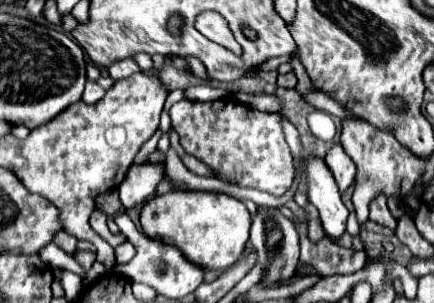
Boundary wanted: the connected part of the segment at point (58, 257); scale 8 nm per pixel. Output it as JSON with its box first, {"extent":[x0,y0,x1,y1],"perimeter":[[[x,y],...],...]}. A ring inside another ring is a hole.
{"extent":[39,243,89,285],"perimeter":[[[49,243],[49,245],[45,245],[41,251],[39,251],[39,257],[41,257],[41,261],[45,261],[49,267],[53,267],[53,269],[69,269],[69,271],[73,271],[73,273],[77,273],[77,275],[81,275],[83,277],[83,285],[87,285],[89,281],[85,281],[85,271],[77,265],[77,261],[71,257],[71,255],[67,255],[63,249],[59,249],[55,243]],[[55,249],[55,253],[51,255],[51,251]]]}

